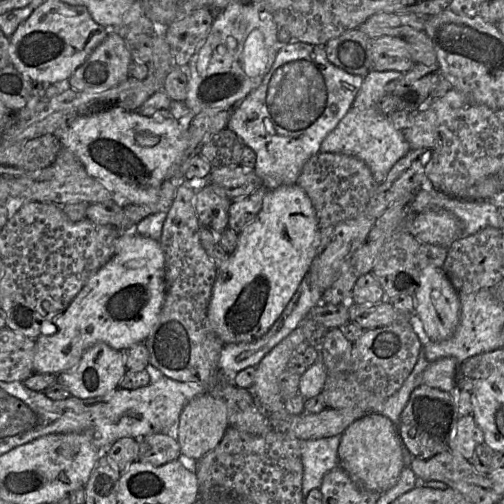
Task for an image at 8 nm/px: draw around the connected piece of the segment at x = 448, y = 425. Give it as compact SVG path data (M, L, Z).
M420 384L411 392L397 429L402 444L414 457L428 459L449 450L449 442L456 431L459 417L455 393Z

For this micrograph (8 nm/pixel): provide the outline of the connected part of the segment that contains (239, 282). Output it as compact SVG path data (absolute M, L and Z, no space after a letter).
M298 184L268 190L260 212L239 233L236 250L230 255L225 269L218 271L213 285L208 319L224 344L255 341L271 328L309 272L318 246L318 232L316 211L310 198Z

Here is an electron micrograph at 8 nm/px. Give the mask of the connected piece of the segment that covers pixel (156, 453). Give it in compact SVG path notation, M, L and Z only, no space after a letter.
M152 433L139 441L138 460L154 466L177 460L180 455L180 445L176 438L170 435Z

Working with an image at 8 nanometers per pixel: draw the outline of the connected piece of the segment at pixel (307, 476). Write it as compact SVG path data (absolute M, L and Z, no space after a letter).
M341 435L308 439L301 441L301 459L303 464L302 494L304 498L316 488L320 488L324 475L339 466L338 447Z

